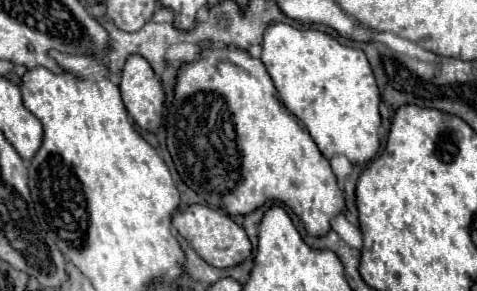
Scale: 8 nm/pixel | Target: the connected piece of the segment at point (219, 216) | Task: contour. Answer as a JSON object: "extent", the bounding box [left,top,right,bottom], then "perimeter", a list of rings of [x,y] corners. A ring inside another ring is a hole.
{"extent":[172,203,250,267],"perimeter":[[[192,203],[186,207],[186,211],[176,211],[172,217],[172,225],[178,229],[178,233],[188,241],[188,245],[210,265],[214,267],[232,267],[242,263],[250,251],[250,239],[244,233],[244,229],[240,225],[236,225],[226,213],[218,211],[218,209],[210,209],[206,205],[198,205]]]}

